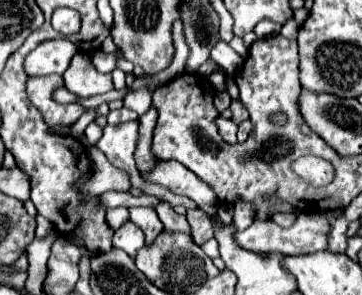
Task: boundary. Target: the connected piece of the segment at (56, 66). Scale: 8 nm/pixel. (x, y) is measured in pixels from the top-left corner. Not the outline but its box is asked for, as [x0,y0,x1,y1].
[24,39,78,77]

